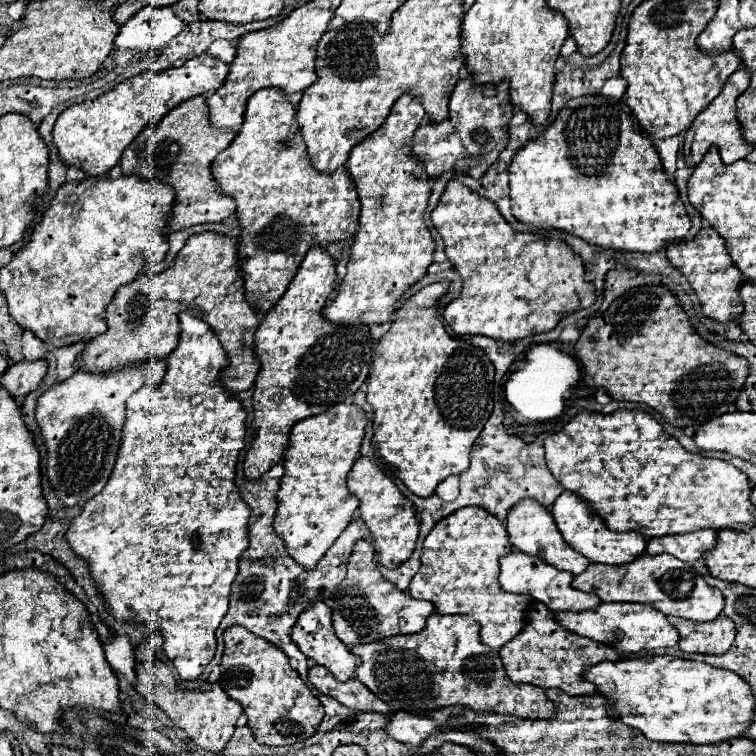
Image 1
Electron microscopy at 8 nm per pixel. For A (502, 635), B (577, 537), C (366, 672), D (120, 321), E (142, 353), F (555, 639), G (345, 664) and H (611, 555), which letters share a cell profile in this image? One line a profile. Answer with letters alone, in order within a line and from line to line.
A
B H
C
D E
F
G

